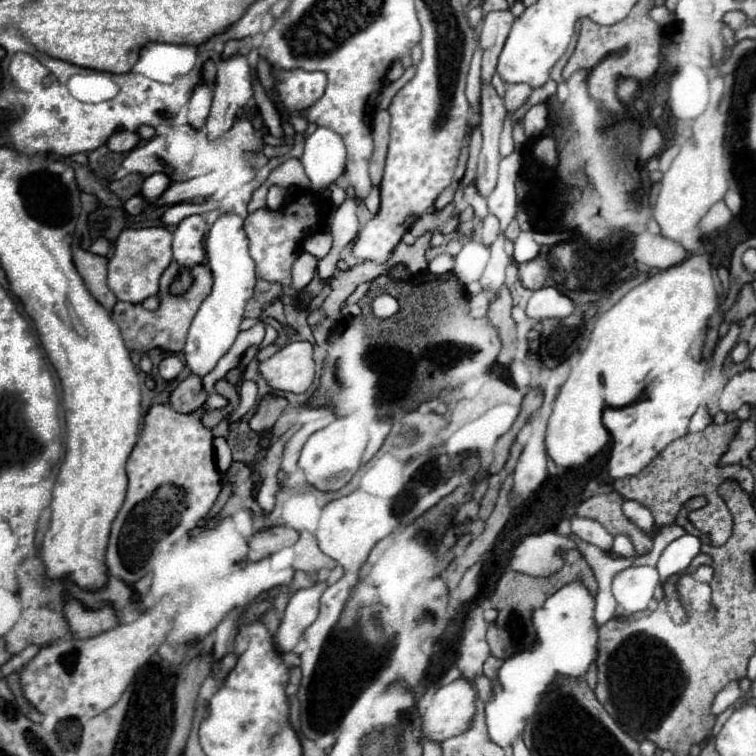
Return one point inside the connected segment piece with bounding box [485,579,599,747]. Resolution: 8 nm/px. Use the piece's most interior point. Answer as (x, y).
(566, 636)

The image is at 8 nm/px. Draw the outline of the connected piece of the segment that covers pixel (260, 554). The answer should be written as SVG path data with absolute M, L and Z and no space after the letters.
M273 527L261 533L255 533L249 539L249 553L247 553L247 561L261 561L269 555L273 555L275 551L293 545L299 539L299 533L291 527Z

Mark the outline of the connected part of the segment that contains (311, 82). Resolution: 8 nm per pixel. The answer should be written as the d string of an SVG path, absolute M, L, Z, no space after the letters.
M301 69L295 71L275 71L277 99L285 105L285 111L297 115L301 109L313 105L325 91L327 77L325 73L307 73Z

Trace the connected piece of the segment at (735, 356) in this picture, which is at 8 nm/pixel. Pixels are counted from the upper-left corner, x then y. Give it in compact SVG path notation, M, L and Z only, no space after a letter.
M739 341L733 349L731 349L731 353L729 353L729 357L731 357L731 363L743 363L747 357L749 357L749 345L745 343L745 341Z

